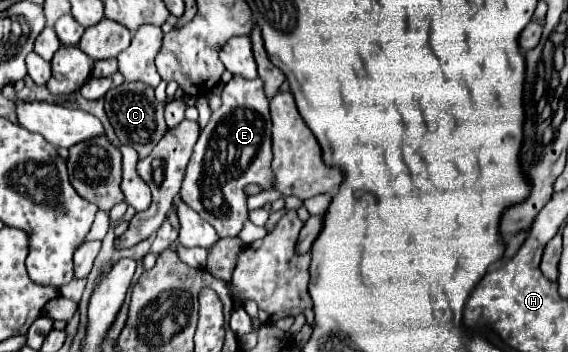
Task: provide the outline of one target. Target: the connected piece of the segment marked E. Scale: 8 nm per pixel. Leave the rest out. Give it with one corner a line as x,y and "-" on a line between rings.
233,76
223,92
221,92
223,104
219,110
211,114
209,124
205,130
201,130
201,136
195,144
193,156
187,166
187,174
181,186
181,198
187,206
191,206
203,220
207,220
219,234
219,238
225,236
237,236
243,228
243,222
247,220
247,196
245,186
247,184
259,184
265,190
271,188
271,116
269,116
269,100
263,90
263,82
259,78
245,80
239,76

